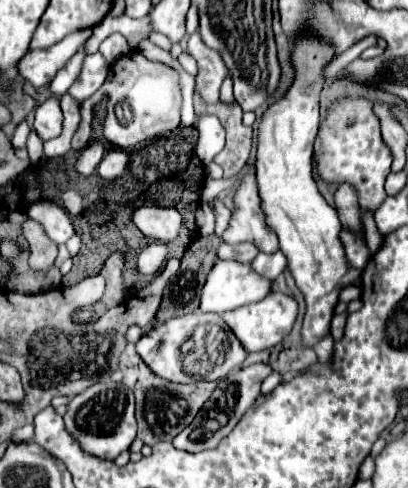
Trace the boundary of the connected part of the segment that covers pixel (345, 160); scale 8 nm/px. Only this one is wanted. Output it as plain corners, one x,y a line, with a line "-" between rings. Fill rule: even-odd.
345,100
329,110
321,122
315,156
319,162
319,176
327,182
349,182
359,192
361,210
375,210
387,198
385,178
391,172
391,152
381,140
379,118
375,116
371,102
367,100

